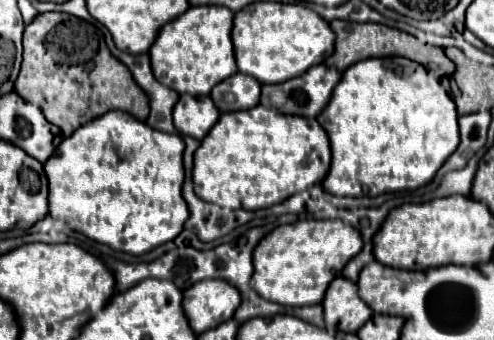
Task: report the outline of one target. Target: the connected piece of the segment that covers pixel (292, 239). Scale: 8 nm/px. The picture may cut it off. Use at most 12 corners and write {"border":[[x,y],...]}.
{"border":[[301,220],[253,254],[255,290],[321,304],[363,248],[353,224]]}

